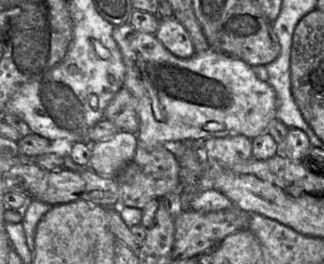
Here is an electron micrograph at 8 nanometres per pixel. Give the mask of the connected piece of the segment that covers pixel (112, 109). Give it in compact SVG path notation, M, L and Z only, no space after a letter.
M122 87L104 110L104 119L112 122L119 131L134 133L139 130L137 101L131 92Z

